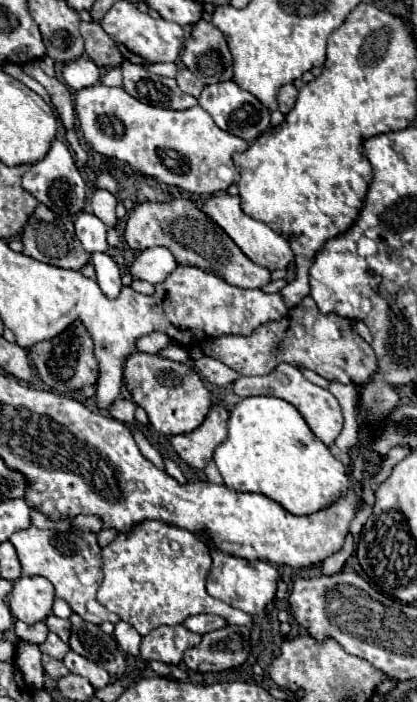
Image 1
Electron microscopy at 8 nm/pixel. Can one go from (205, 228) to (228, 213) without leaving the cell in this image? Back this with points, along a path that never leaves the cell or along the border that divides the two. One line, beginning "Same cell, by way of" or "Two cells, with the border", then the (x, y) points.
Two cells, with the border (201, 207), (201, 210), (208, 217), (212, 218), (212, 221), (215, 221), (224, 229), (232, 238), (232, 241), (240, 247), (242, 253), (254, 262)

